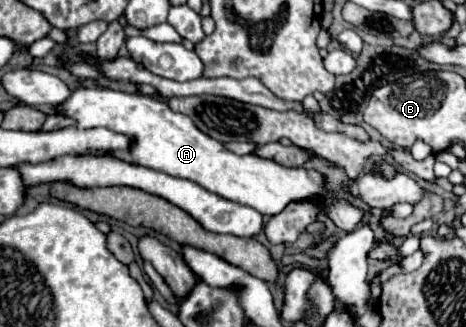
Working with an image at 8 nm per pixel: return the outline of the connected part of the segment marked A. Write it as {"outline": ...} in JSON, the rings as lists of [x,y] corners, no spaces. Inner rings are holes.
{"outline":[[[81,87],[75,89],[65,103],[55,107],[55,115],[75,119],[79,129],[105,127],[115,133],[123,133],[131,139],[129,147],[121,151],[109,151],[109,155],[131,165],[141,165],[169,173],[173,177],[195,181],[207,191],[239,205],[253,207],[265,217],[281,213],[289,201],[325,197],[323,177],[317,171],[303,167],[285,169],[275,161],[261,159],[257,155],[235,155],[227,151],[223,143],[199,131],[187,115],[171,111],[171,107],[157,97],[99,87]]]}

